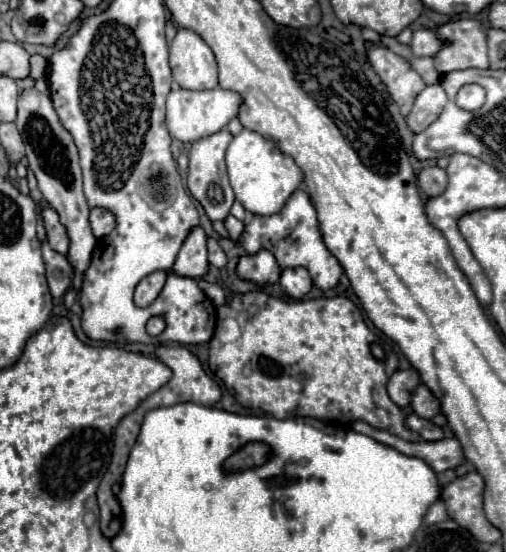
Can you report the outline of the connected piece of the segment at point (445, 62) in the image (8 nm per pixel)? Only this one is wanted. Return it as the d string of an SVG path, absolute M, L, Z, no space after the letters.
M459 19L439 27L437 35L449 41L449 47L435 55L435 69L439 75L463 69L489 69L487 39L479 21Z

